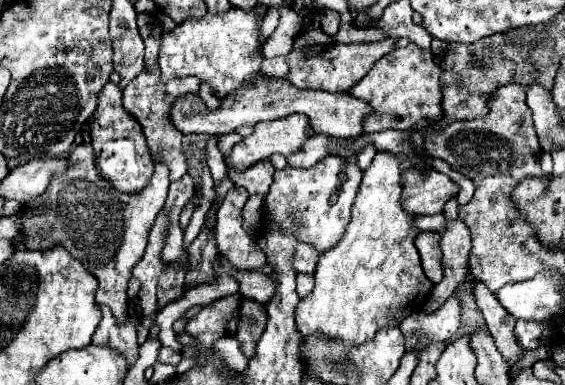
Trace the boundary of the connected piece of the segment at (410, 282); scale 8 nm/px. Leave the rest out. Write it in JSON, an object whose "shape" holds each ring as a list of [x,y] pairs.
{"shape":[[[422,122],[422,124],[416,124],[414,130],[410,130],[408,142],[412,144],[412,150],[408,154],[406,152],[392,154],[392,152],[380,150],[374,156],[370,168],[364,172],[358,194],[352,204],[352,220],[348,224],[344,238],[340,240],[336,248],[320,254],[320,260],[314,272],[314,278],[316,278],[314,290],[306,298],[302,298],[296,306],[296,326],[302,336],[322,332],[330,338],[340,338],[346,344],[354,344],[354,346],[364,344],[366,340],[372,340],[380,328],[400,326],[406,316],[420,310],[426,296],[434,288],[434,284],[426,278],[422,270],[422,262],[414,246],[414,240],[420,234],[420,228],[414,224],[416,216],[412,216],[410,212],[402,208],[402,186],[400,186],[404,172],[412,168],[426,168],[426,166],[414,164],[414,158],[426,156],[424,150],[420,148],[424,148],[424,138],[428,128],[432,128],[432,124]]]}

